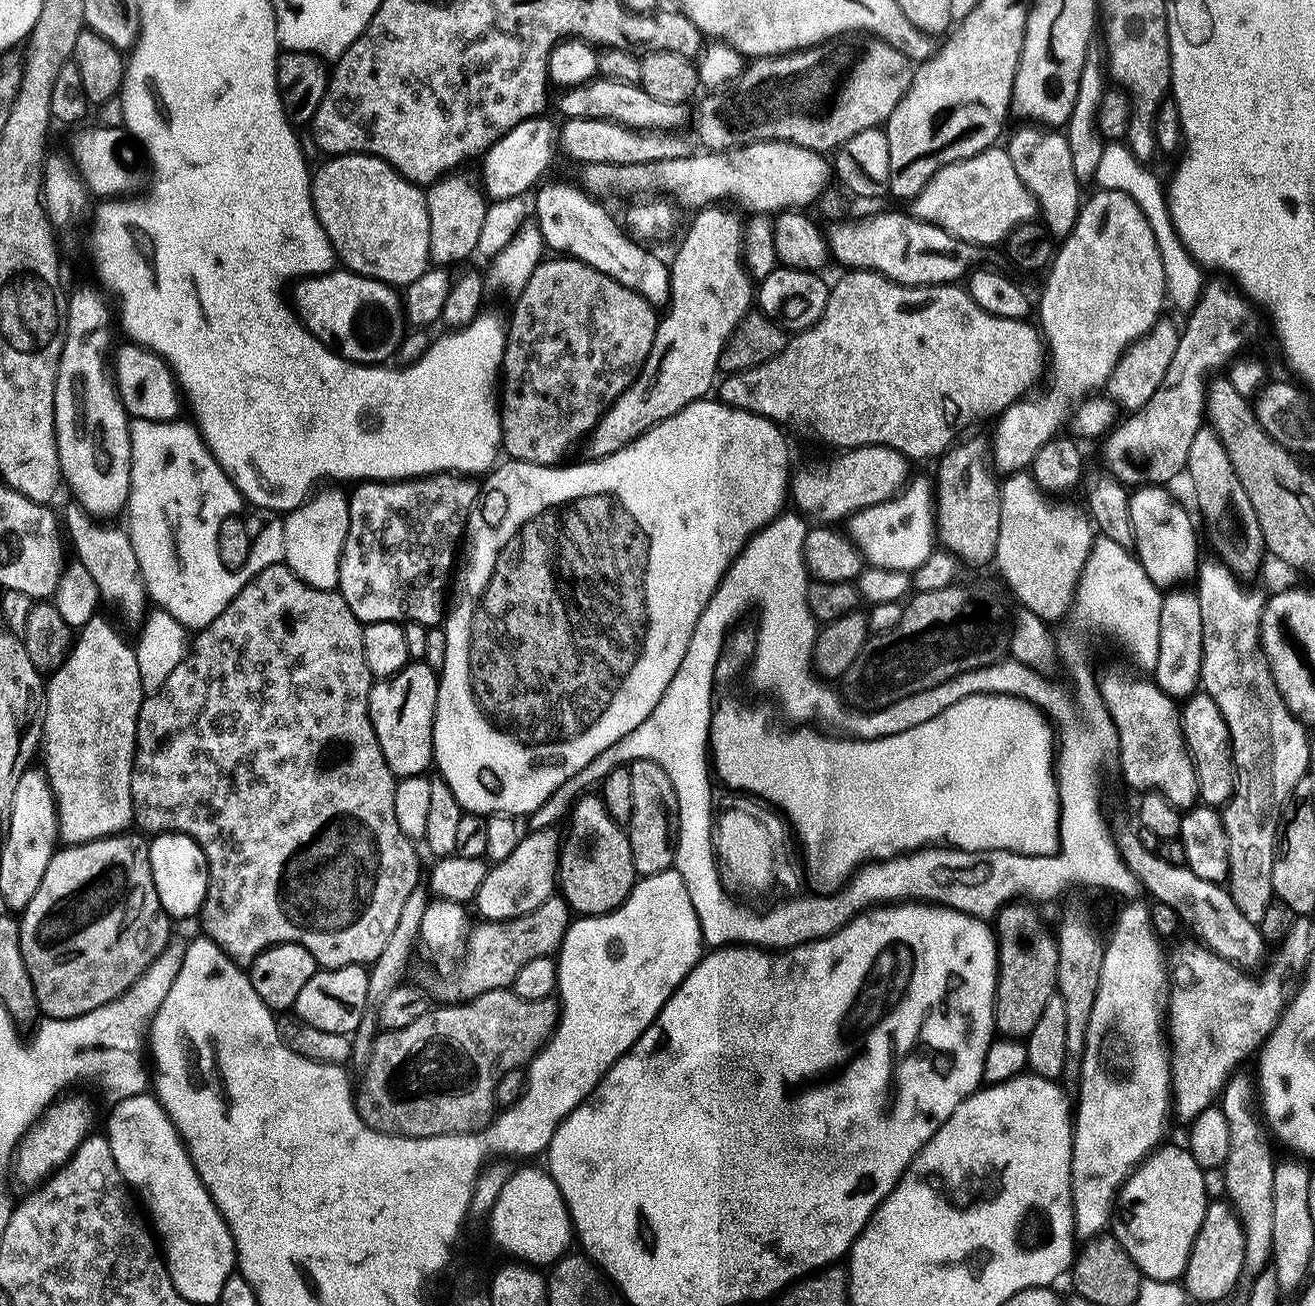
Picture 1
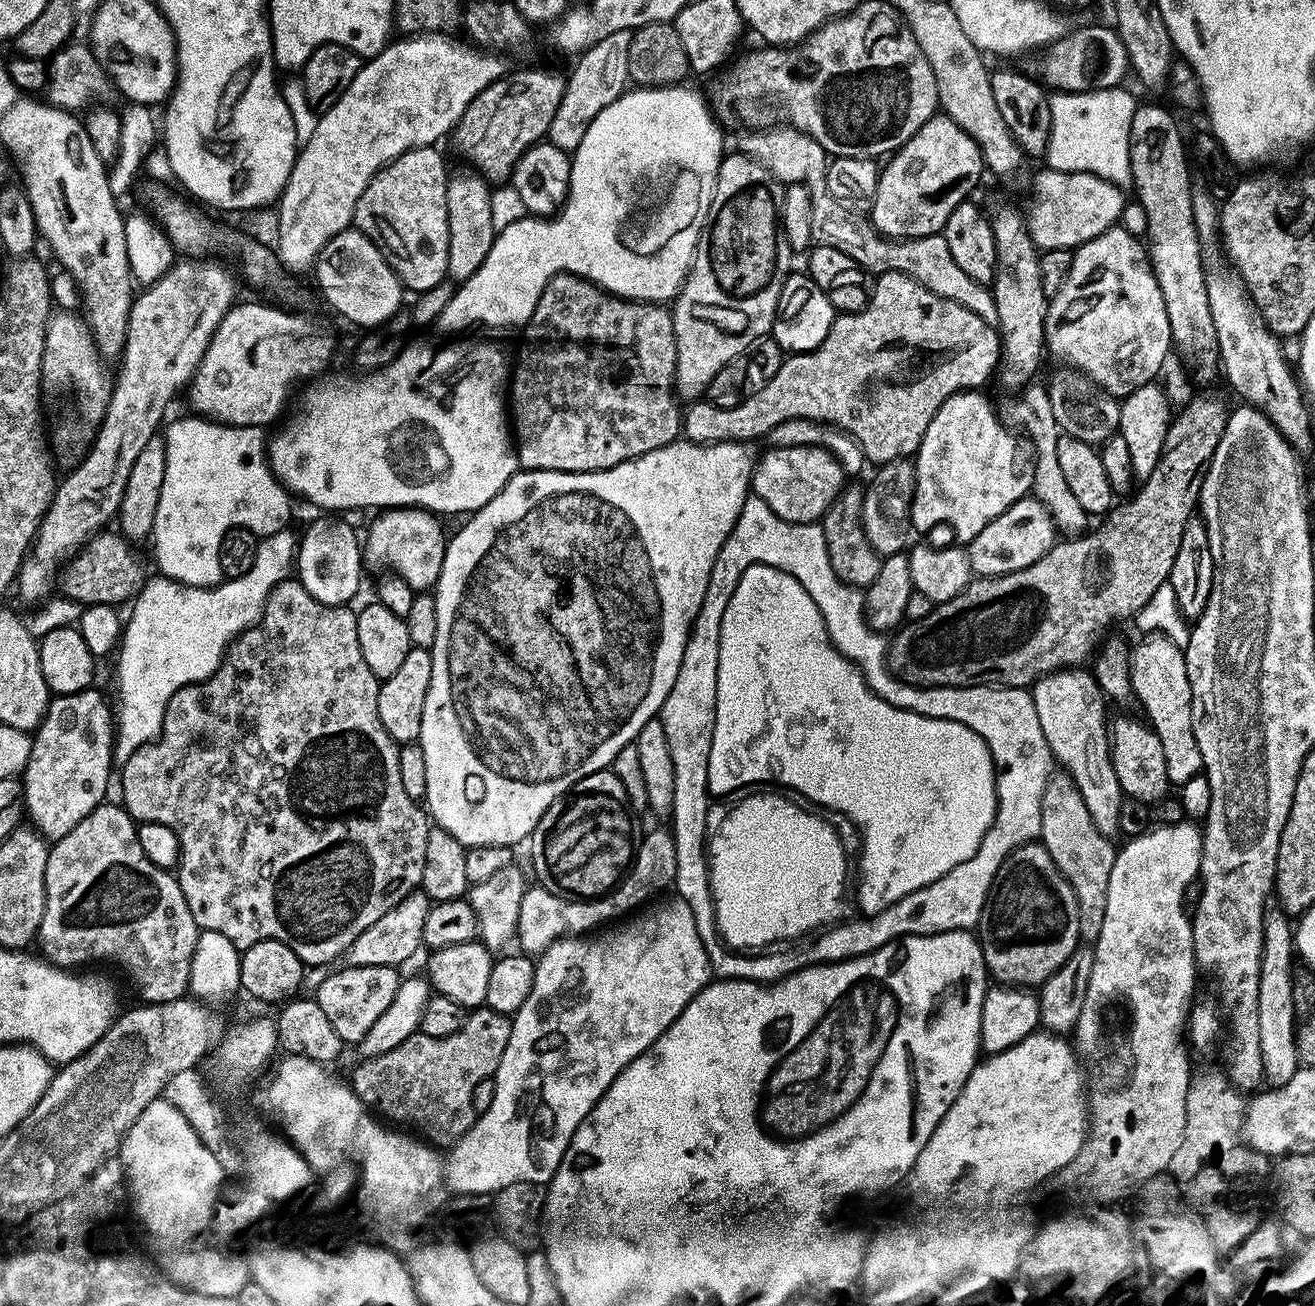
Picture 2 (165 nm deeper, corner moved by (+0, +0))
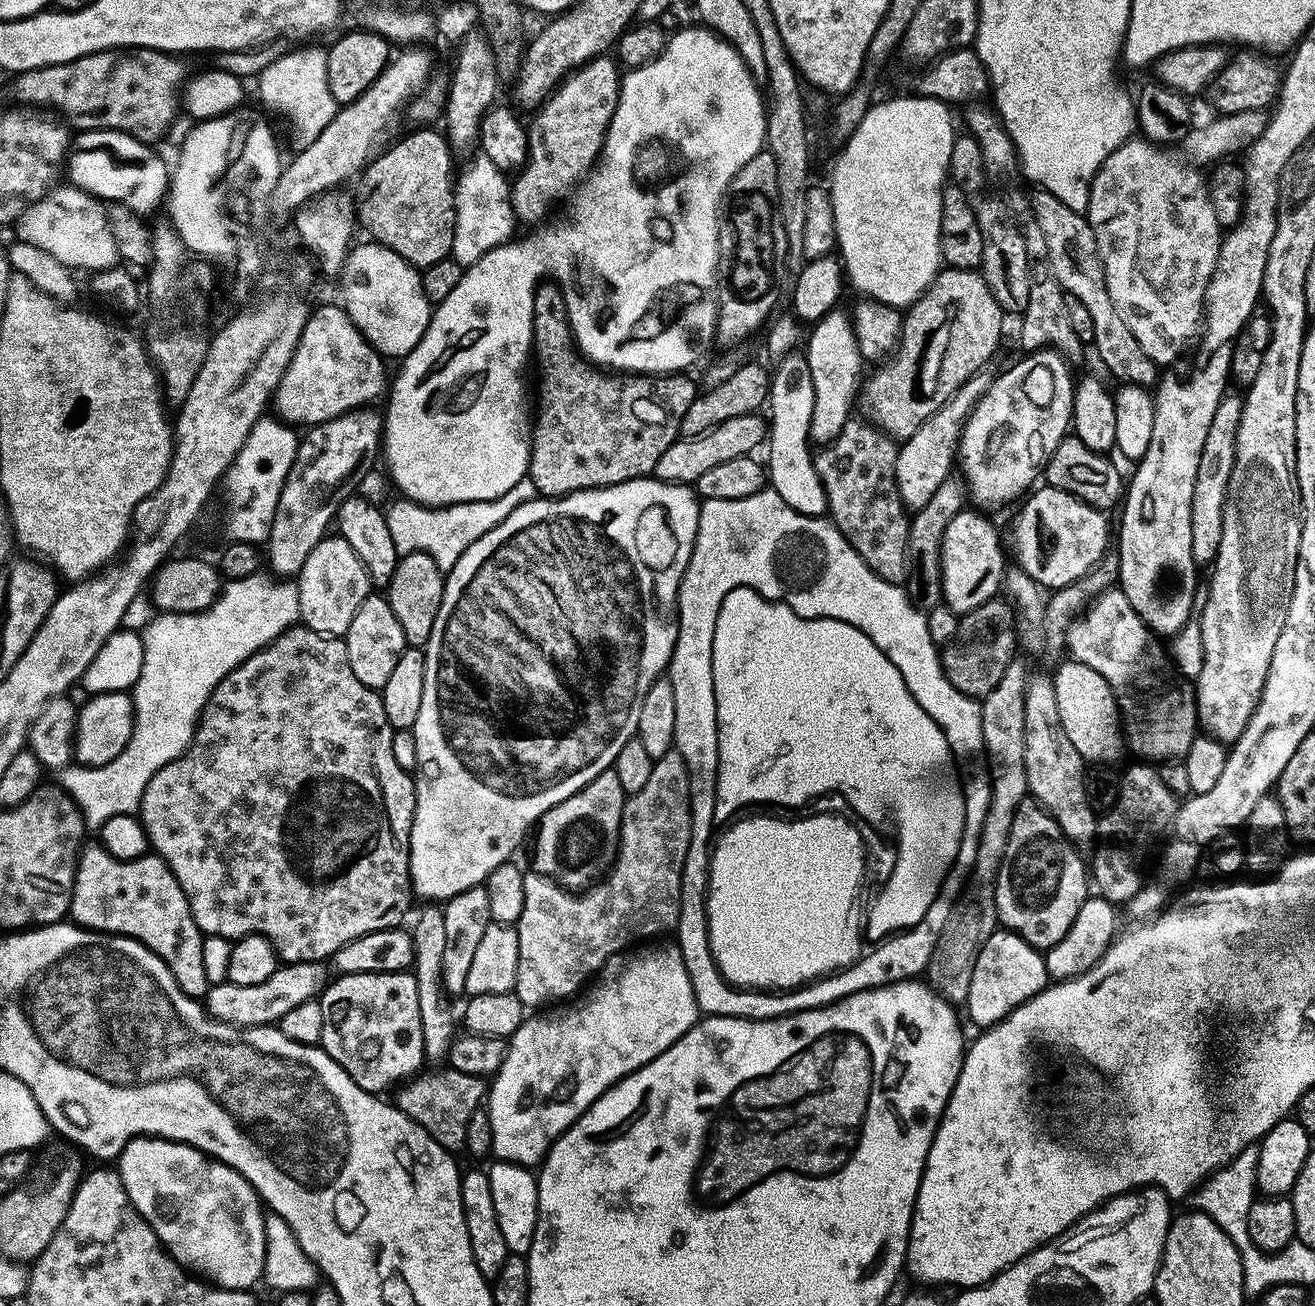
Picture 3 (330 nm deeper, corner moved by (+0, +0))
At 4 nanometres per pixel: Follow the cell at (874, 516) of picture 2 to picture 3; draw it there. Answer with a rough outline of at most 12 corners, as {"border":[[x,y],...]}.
{"border":[[988,370],[899,445],[896,485],[921,512],[953,479],[960,433],[994,379]]}

